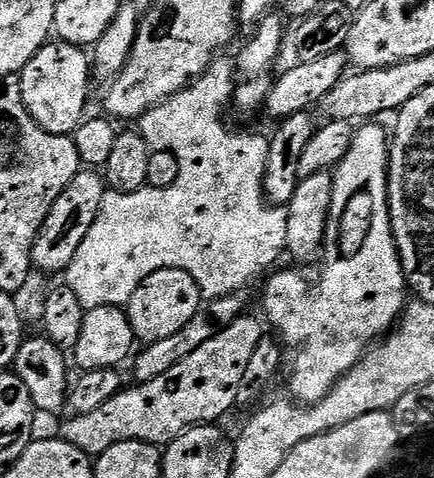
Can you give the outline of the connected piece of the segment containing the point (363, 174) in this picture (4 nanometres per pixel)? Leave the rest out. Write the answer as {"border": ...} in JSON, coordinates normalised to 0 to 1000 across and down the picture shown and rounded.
{"border":[[[853,253],[818,272],[802,320],[767,360],[765,437],[751,464],[751,502],[742,506],[737,527],[742,569],[726,584],[712,584],[687,567],[634,565],[620,577],[624,584],[615,588],[613,611],[604,617],[611,674],[620,682],[624,676],[641,690],[638,707],[677,732],[677,745],[664,751],[668,818],[696,847],[735,843],[760,824],[763,814],[829,757],[857,720],[878,711],[915,678],[940,640],[940,594],[908,510],[889,402],[889,351],[899,345],[894,274],[866,259]]]}

